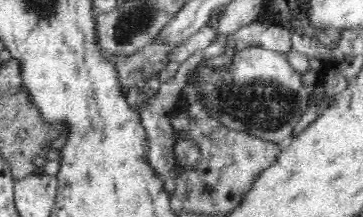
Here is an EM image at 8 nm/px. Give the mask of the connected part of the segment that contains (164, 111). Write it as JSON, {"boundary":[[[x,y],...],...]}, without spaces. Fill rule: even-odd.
{"boundary":[[[215,35],[214,41],[203,47],[202,49],[197,49],[192,52],[182,63],[179,64],[179,69],[168,79],[162,83],[160,89],[154,90],[151,99],[148,103],[141,103],[140,114],[142,116],[142,124],[147,132],[148,139],[148,160],[150,164],[154,166],[154,170],[160,174],[162,177],[166,177],[174,167],[174,150],[175,150],[175,140],[172,137],[172,127],[169,124],[170,110],[172,110],[175,100],[180,95],[180,91],[189,84],[189,77],[192,75],[194,69],[203,62],[205,59],[210,59],[210,57],[217,57],[221,53],[224,53],[226,43],[226,35],[218,37]]]}

